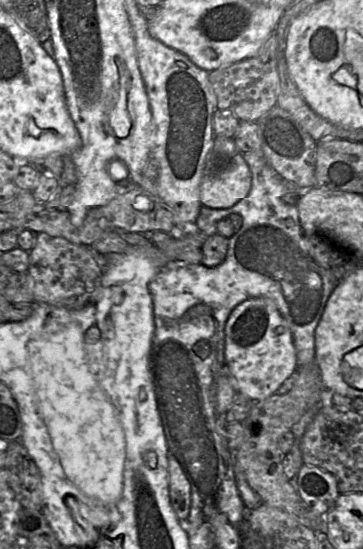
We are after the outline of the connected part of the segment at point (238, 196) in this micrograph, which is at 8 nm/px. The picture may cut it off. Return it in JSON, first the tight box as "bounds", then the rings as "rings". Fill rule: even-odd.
{"bounds":[200,153,251,209],"rings":[[[238,153],[220,171],[205,175],[200,185],[201,203],[213,209],[231,208],[247,197],[251,184],[250,169]]]}

